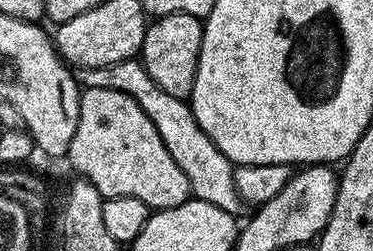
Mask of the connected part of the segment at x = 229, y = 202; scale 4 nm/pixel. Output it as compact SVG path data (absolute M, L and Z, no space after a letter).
M129 57L120 63L108 63L108 67L84 67L78 69L76 80L82 89L111 89L128 94L138 106L152 119L152 127L164 139L164 147L168 147L168 155L172 155L176 167L184 171L188 179L188 187L193 200L212 203L212 207L220 207L220 211L228 211L235 219L241 218L244 202L236 191L236 175L234 162L208 139L208 135L196 123L196 115L192 111L189 100L168 95L164 87L159 87L156 79L148 75L138 57Z

